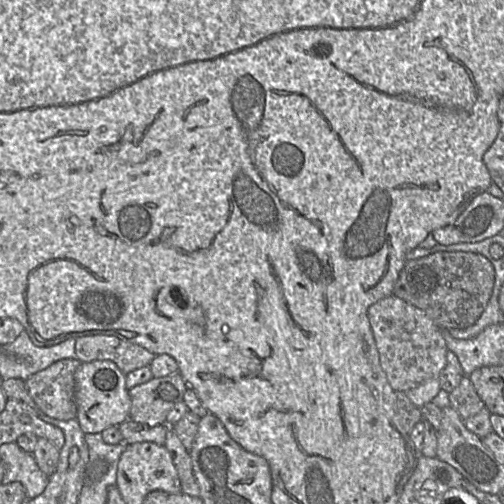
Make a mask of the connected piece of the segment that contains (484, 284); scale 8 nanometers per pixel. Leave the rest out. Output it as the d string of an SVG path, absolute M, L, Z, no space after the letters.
M441 251L406 261L392 294L423 310L441 329L465 329L472 326L485 310L494 281L493 265L485 256Z

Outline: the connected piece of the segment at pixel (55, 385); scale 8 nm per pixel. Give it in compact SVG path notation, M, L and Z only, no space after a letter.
M77 358L62 359L25 381L30 396L47 416L62 421L76 418L75 372L80 364Z

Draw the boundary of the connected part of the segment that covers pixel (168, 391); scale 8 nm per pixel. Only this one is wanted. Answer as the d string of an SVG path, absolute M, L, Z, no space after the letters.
M178 372L164 377L153 377L149 381L133 387L128 390L131 398L129 419L150 426L165 425L169 411L175 404L183 400L187 388L187 384Z

